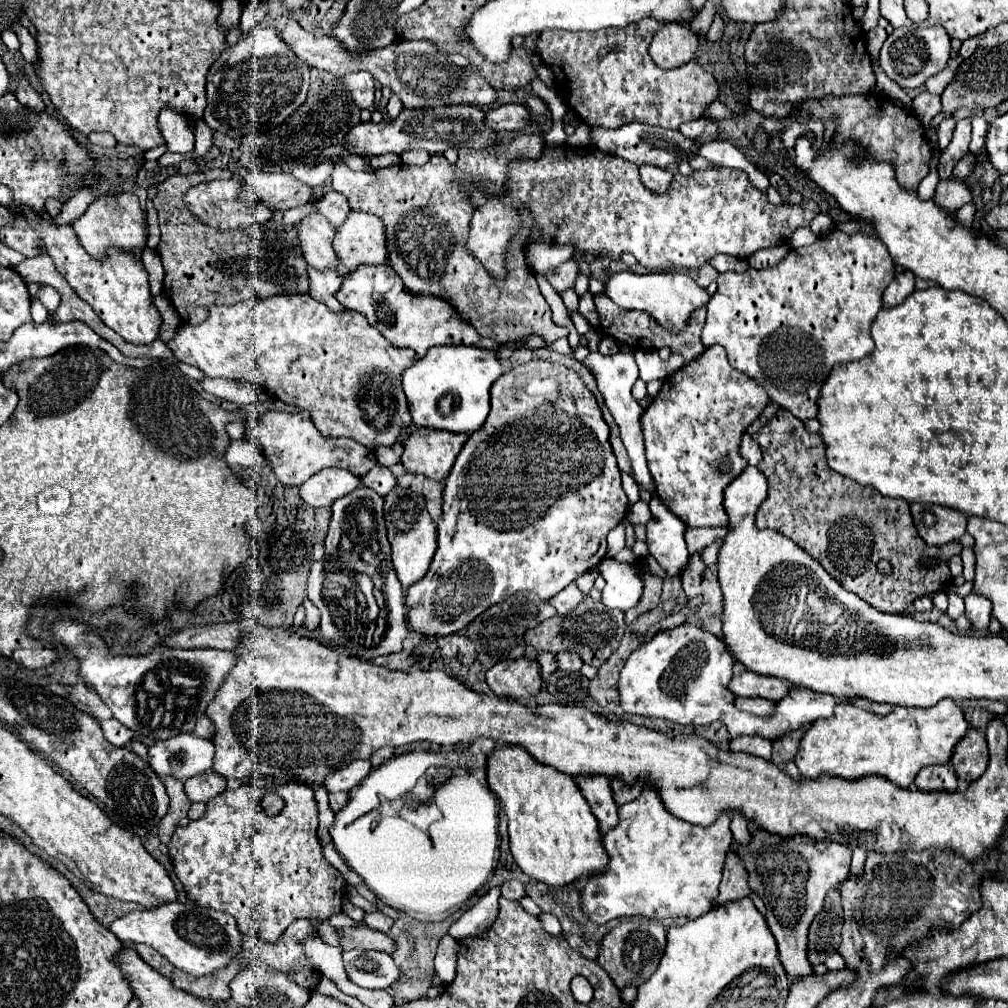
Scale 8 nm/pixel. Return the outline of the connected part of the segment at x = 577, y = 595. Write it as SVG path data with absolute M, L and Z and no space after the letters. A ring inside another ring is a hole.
M576 584L568 586L568 590L562 590L560 594L556 594L556 598L550 598L548 602L558 610L558 616L568 616L580 602L582 602L584 594L578 590Z

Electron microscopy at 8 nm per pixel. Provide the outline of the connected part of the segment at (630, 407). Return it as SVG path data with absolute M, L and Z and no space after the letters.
M590 352L586 356L586 360L582 362L582 366L586 366L592 372L592 376L596 378L598 390L600 390L600 394L604 398L604 404L608 406L610 414L614 416L616 424L620 426L620 438L622 438L622 442L624 442L624 446L628 450L628 456L630 456L630 462L632 462L632 470L634 470L636 482L640 482L642 486L646 486L654 494L652 476L650 476L650 470L646 466L646 456L644 456L644 438L640 434L640 416L642 416L644 410L632 398L632 386L638 380L638 366L636 366L634 354L618 352L614 356L602 356L600 352Z

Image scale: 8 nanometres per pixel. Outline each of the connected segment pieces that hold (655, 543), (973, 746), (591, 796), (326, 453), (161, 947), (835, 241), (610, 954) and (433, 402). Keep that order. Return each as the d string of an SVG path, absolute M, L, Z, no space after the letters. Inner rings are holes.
M656 496L650 500L650 512L652 520L646 524L650 556L656 558L668 576L678 576L690 556L684 542L686 526Z
M976 728L968 730L966 736L956 744L950 762L956 770L958 780L962 780L964 784L972 784L974 780L978 780L988 766L986 736Z
M594 774L594 776L576 776L576 782L588 800L592 814L598 820L600 832L608 832L618 824L618 804L612 798L612 786L610 778L604 774Z
M266 412L260 416L256 426L248 426L250 440L264 446L266 458L272 462L274 474L280 478L284 486L302 486L312 474L324 468L344 468L350 470L354 476L362 478L376 466L374 450L358 444L350 438L326 438L322 436L310 420L308 412Z
M170 902L154 910L128 912L122 918L114 920L110 924L110 930L118 936L122 944L134 942L152 946L176 968L194 976L212 974L228 966L232 956L236 956L242 946L242 934L228 914L216 912L212 908L202 908L192 902Z
M832 230L826 236L820 236L812 246L792 250L774 268L748 268L742 274L718 274L718 290L706 304L708 314L702 330L702 344L706 348L714 344L724 346L728 360L736 370L746 372L760 382L770 400L804 422L816 416L816 398L832 366L836 362L860 360L874 350L870 324L882 308L882 292L894 276L894 262L876 236Z
M634 918L620 922L608 936L604 936L598 952L598 964L608 972L616 986L646 982L658 968L658 962L666 948L666 928L652 918Z
M434 346L402 376L408 408L418 428L476 432L490 412L490 388L502 376L498 352L478 346Z

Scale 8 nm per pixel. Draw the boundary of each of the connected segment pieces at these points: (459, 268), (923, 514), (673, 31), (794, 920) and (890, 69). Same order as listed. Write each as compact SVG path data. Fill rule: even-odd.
M520 136L496 146L496 150L458 148L458 162L450 164L444 156L434 156L424 166L396 164L370 172L352 172L346 164L336 164L332 172L332 188L348 198L352 210L364 210L378 216L386 232L388 262L402 278L404 286L416 294L434 294L450 302L464 320L468 320L482 336L498 342L516 342L524 336L538 334L550 346L558 338L568 336L568 328L552 322L548 302L538 290L532 270L528 270L524 252L528 232L532 230L532 216L520 210L522 228L510 240L506 258L506 278L494 278L476 256L466 248L474 204L470 194L456 182L456 174L468 172L472 180L482 186L486 196L502 196L504 180L514 160L540 158L544 150L542 136Z
M910 504L916 530L930 546L958 540L966 532L966 514L936 504Z
M666 24L656 34L648 48L652 60L660 68L676 68L684 62L696 60L696 54L700 50L700 38L682 24Z
M750 828L750 842L734 842L730 848L748 872L748 884L768 908L766 922L776 938L778 956L788 972L788 978L812 974L812 966L806 958L808 926L824 904L828 890L838 888L850 874L850 848L828 838L816 840L810 836L782 838L764 828Z
M930 26L930 28L896 28L884 42L880 50L880 66L888 74L890 80L894 80L900 88L910 90L918 88L926 82L926 78L938 74L946 68L946 62L950 60L950 36L942 26Z

